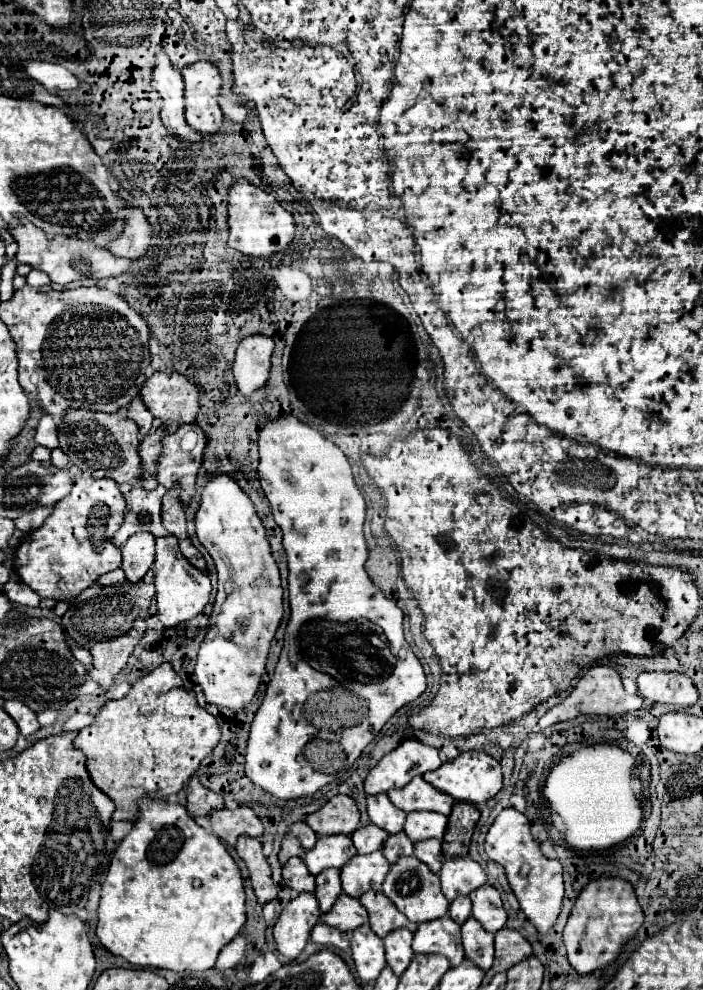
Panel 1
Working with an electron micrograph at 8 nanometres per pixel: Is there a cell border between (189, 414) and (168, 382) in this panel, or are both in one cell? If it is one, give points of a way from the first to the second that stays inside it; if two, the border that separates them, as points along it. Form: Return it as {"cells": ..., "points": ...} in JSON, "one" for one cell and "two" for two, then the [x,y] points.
{"cells":"one","points":[[173,401]]}

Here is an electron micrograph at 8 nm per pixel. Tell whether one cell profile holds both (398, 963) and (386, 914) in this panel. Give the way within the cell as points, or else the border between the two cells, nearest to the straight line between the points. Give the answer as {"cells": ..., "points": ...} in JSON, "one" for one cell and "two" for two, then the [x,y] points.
{"cells":"two","points":[[383,939],[388,934],[391,934],[395,929],[407,928],[414,932]]}

